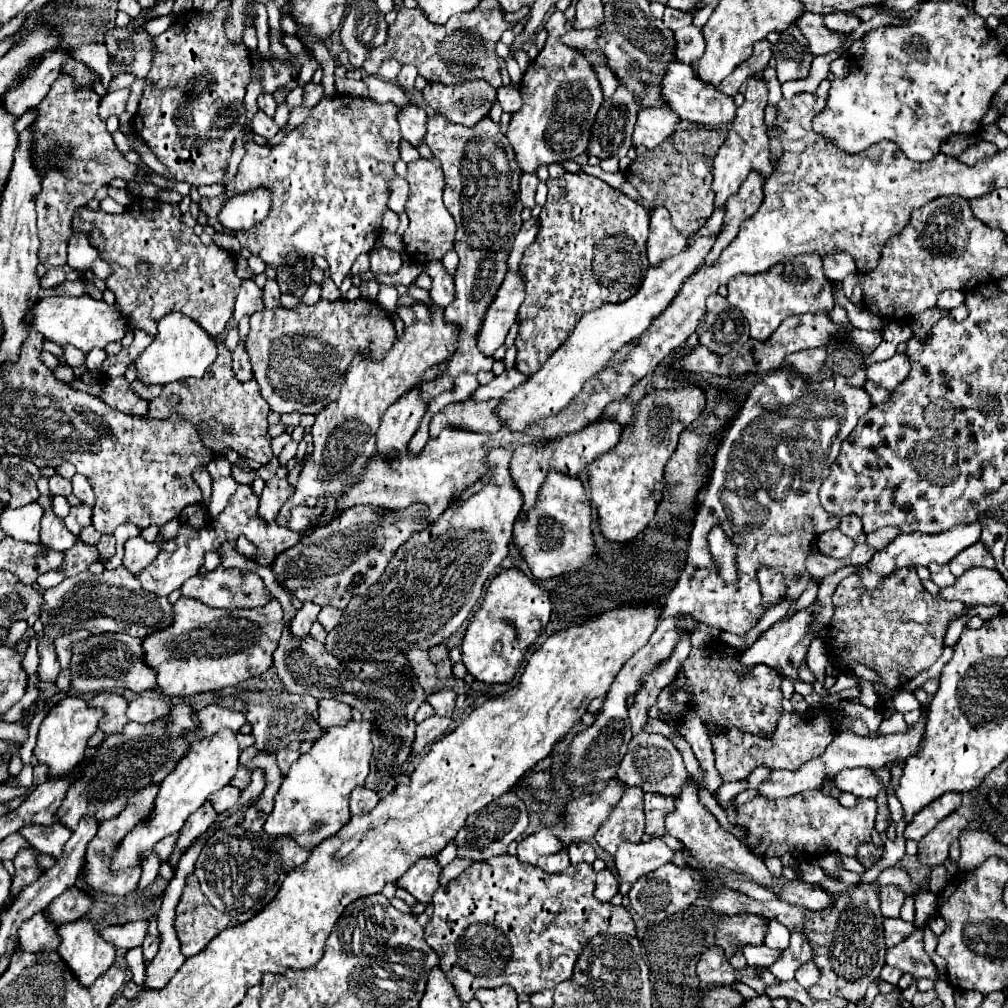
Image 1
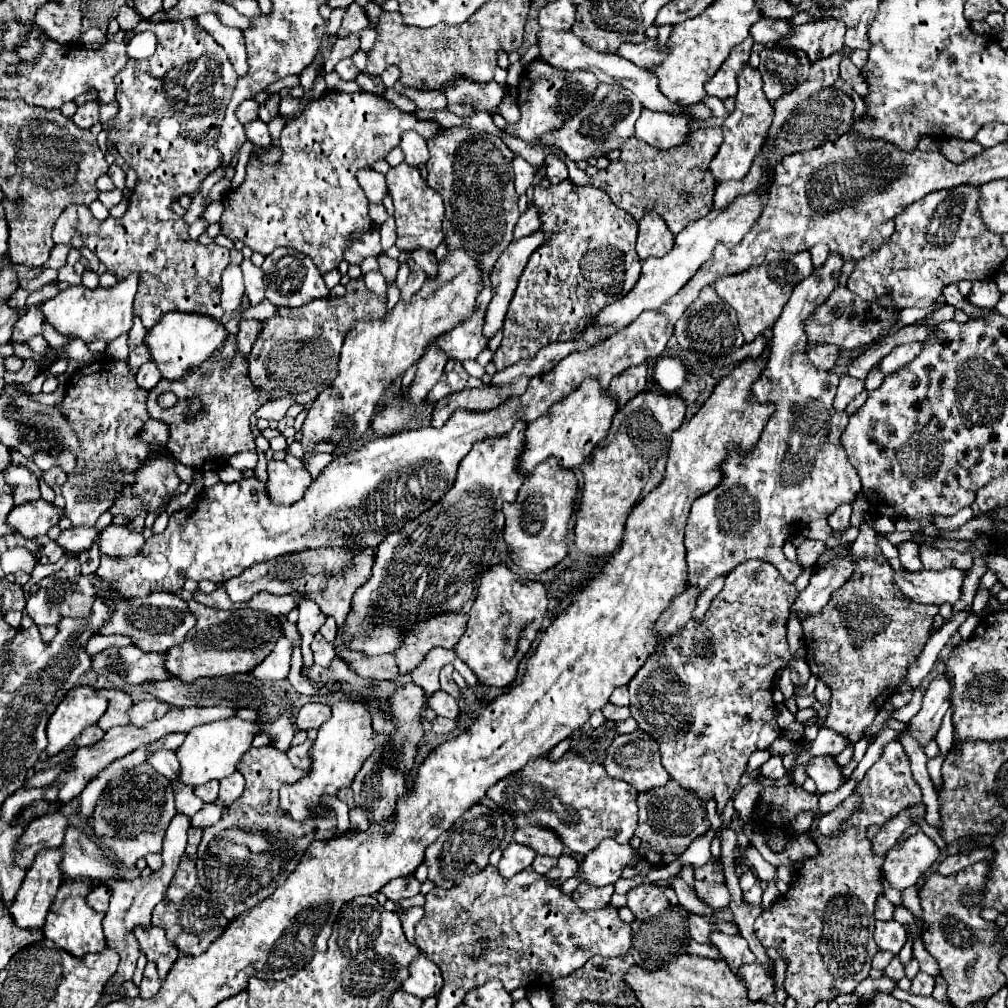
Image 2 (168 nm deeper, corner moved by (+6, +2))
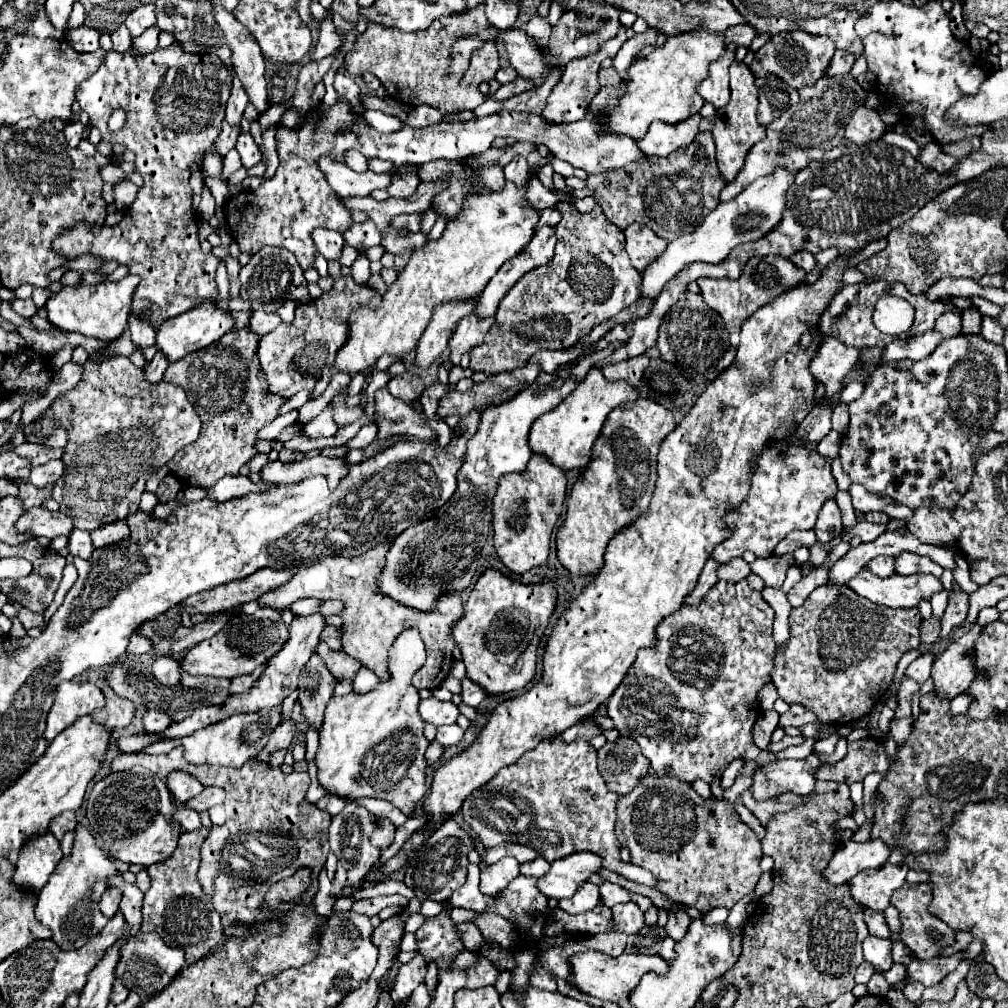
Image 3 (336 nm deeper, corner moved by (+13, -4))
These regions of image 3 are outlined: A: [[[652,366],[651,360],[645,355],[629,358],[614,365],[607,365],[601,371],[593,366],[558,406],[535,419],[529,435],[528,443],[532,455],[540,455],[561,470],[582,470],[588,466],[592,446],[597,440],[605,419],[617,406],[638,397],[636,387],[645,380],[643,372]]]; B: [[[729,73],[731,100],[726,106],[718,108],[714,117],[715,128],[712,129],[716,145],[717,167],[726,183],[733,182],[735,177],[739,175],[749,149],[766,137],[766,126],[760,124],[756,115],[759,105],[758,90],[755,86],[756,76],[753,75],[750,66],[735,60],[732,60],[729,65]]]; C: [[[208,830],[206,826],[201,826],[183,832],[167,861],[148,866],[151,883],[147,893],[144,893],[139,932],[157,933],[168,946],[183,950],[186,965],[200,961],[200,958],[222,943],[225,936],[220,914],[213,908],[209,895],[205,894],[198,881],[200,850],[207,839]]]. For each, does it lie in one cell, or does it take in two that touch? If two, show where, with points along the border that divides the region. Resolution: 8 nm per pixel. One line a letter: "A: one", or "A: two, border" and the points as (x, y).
A: two, border (602, 371), (602, 374), (608, 380), (624, 380), (635, 387)
B: one
C: one

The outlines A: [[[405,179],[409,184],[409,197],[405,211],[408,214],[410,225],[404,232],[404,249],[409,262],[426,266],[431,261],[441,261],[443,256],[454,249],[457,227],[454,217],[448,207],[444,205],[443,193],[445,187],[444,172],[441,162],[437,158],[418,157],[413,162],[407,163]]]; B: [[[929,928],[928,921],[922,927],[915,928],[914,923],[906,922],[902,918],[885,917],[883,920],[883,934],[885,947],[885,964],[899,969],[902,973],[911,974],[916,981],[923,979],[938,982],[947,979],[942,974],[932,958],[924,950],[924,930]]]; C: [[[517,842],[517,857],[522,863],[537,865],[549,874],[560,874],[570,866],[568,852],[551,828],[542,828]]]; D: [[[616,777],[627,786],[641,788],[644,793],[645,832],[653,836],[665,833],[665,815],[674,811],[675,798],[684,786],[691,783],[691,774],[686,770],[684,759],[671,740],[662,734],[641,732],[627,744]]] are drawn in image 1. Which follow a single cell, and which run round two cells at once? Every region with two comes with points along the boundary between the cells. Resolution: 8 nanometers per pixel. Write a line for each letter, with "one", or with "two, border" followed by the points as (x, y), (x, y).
A: one
B: two, border (914, 926), (904, 939), (887, 948)
C: two, border (564, 849), (542, 856), (536, 862), (537, 864)
D: two, border (645, 793), (648, 791), (661, 793), (663, 795), (670, 795), (674, 799)

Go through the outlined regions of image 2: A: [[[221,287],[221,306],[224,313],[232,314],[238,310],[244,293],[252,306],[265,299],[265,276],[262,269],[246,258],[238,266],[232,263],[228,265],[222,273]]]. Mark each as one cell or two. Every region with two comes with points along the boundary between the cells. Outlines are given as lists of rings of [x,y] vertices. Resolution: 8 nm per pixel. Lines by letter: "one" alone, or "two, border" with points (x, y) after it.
A: two, border (239, 265), (242, 279), (245, 292)

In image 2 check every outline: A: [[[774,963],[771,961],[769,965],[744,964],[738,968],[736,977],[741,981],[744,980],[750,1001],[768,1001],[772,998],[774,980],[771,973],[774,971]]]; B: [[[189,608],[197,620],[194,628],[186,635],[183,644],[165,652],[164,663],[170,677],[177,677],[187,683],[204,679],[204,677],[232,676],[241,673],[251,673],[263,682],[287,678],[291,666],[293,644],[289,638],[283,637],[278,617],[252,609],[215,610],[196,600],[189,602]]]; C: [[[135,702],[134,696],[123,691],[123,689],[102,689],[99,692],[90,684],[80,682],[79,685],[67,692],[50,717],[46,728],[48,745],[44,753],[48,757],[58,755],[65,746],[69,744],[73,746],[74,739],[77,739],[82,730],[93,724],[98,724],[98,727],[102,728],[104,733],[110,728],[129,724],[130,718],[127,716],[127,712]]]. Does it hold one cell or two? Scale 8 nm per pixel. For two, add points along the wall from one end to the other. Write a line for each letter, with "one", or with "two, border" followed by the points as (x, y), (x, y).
A: one
B: two, border (282, 637), (277, 640), (268, 655), (251, 672)
C: two, border (99, 693), (105, 697), (108, 704), (97, 723)

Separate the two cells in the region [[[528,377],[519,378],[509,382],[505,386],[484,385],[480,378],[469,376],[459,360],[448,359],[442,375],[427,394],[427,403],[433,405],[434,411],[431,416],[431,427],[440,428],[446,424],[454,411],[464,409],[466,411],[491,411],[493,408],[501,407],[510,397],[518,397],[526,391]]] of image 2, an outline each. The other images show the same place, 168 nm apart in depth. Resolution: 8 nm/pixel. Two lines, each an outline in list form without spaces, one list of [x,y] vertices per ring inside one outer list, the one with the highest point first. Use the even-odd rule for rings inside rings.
[[[448,359],[442,375],[427,394],[427,403],[435,404],[436,401],[468,388],[482,388],[484,384],[480,378],[469,376],[459,360]]]
[[[528,377],[519,378],[509,382],[505,386],[488,384],[482,388],[468,388],[455,391],[433,404],[434,411],[431,416],[431,427],[440,428],[446,424],[454,411],[464,409],[466,411],[491,411],[501,407],[510,397],[518,397],[526,391]]]

